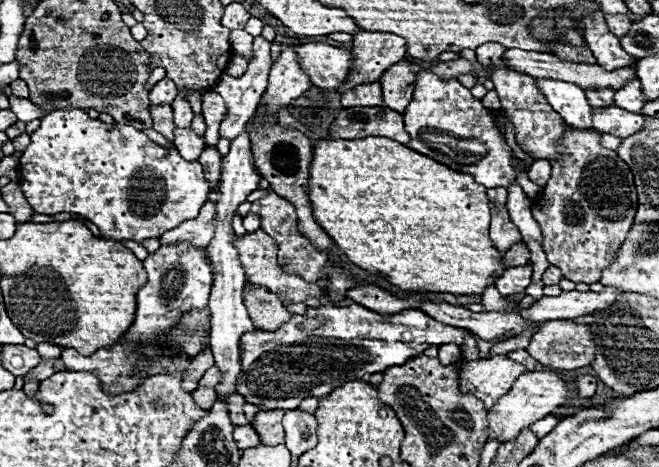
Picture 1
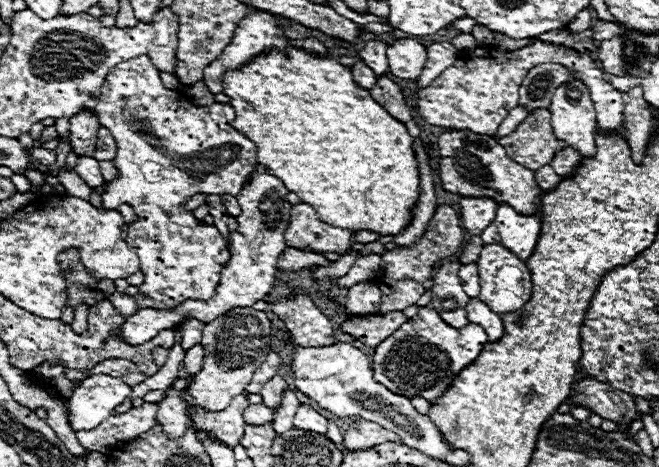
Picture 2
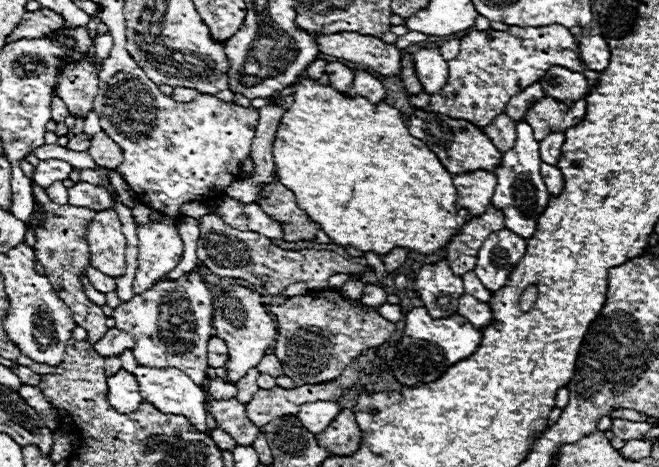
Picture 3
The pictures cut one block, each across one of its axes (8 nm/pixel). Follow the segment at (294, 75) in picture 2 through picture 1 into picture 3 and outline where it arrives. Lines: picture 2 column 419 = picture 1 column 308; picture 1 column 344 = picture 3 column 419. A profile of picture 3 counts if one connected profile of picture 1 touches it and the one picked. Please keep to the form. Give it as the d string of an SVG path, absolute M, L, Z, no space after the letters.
M304 78L300 84L284 88L268 98L268 102L282 100L294 92L294 104L282 116L272 154L276 160L276 176L296 196L296 204L320 224L326 236L338 246L352 246L360 252L374 252L378 256L390 254L394 248L430 256L444 248L472 218L468 212L456 208L456 188L452 174L440 164L438 156L418 138L414 138L400 112L386 102L370 104L366 98L344 98L342 92L320 86Z

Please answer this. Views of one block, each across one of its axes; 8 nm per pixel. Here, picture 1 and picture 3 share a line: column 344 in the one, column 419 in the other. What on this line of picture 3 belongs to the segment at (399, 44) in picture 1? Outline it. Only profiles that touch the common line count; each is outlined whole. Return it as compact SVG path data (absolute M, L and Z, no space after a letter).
M410 52L402 56L402 84L404 84L404 88L406 88L408 92L412 92L412 94L414 94L414 92L422 92L422 84L420 84L418 76L416 76L414 58L412 58Z

